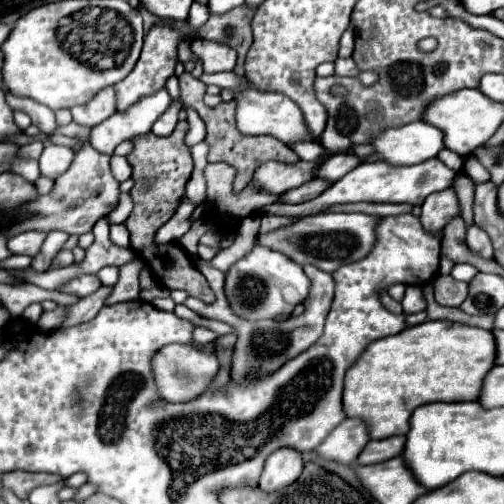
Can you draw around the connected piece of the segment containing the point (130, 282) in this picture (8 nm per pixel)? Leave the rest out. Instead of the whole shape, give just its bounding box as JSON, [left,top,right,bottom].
[106,257,144,305]

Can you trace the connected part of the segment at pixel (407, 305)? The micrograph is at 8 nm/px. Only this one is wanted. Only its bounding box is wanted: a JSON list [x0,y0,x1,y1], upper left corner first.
[402,285,426,313]

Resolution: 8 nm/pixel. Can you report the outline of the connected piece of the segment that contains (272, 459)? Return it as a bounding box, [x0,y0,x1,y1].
[258,449,304,493]

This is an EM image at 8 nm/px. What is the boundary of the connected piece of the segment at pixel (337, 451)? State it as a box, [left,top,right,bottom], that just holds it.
[314,419,370,465]

